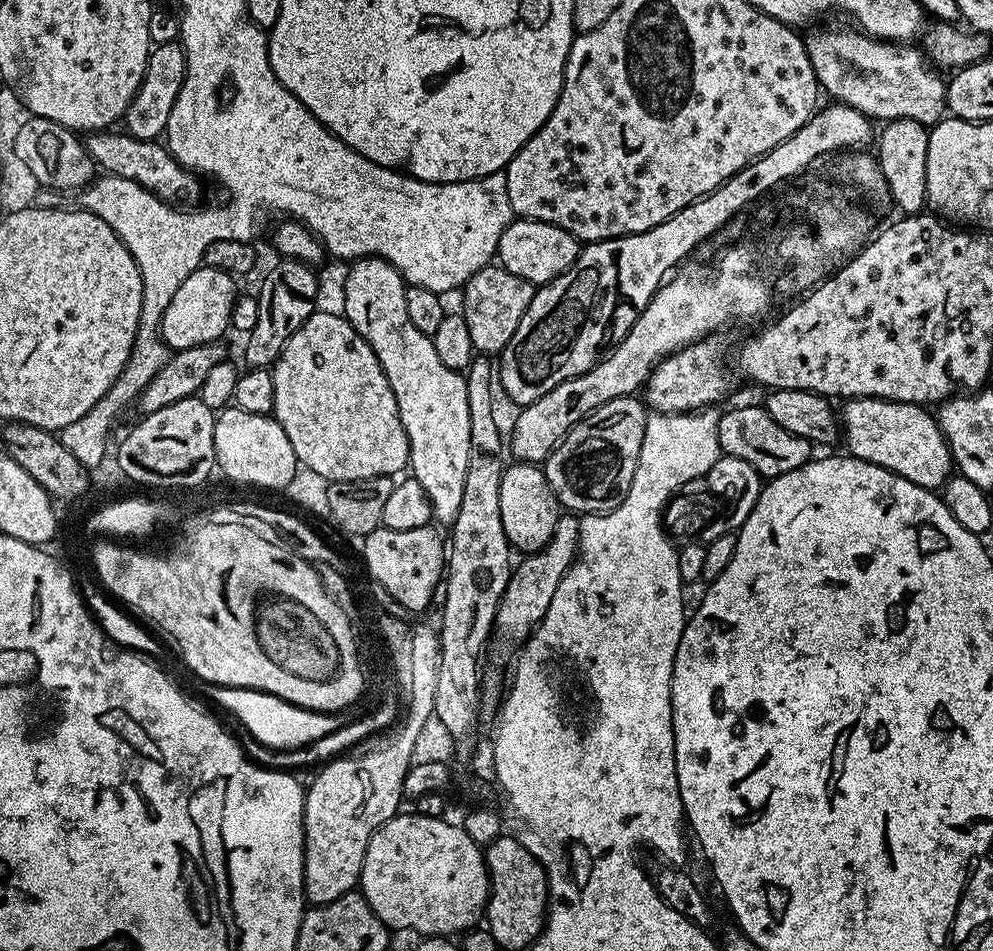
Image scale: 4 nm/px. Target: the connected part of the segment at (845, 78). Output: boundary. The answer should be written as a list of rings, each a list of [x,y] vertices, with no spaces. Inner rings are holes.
[[[828,24],[825,28],[816,28],[809,36],[803,37],[808,57],[814,66],[816,83],[823,91],[825,88],[832,95],[829,97],[833,101],[854,106],[854,110],[876,122],[910,118],[914,122],[933,126],[945,118],[948,85],[945,77],[940,77],[943,75],[929,63],[919,47],[909,46],[904,42],[877,40],[867,32],[861,32],[859,27],[851,27],[847,28],[844,24]]]

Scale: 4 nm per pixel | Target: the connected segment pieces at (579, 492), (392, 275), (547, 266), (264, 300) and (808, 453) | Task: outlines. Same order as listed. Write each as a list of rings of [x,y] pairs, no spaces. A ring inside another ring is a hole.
[[[635,395],[619,396],[601,408],[595,408],[585,420],[579,420],[565,434],[563,442],[543,461],[544,477],[550,482],[554,494],[565,509],[576,514],[603,514],[623,502],[624,495],[634,482],[634,470],[638,466],[638,454],[642,450],[642,438],[646,434],[649,418],[645,401],[636,399],[640,398]]]
[[[360,258],[349,268],[352,269],[349,270],[348,277],[344,280],[344,309],[342,309],[342,315],[345,320],[352,323],[357,334],[372,347],[382,370],[386,374],[386,378],[390,382],[390,390],[394,390],[394,398],[398,402],[398,412],[402,418],[402,426],[406,430],[406,438],[408,439],[408,463],[411,479],[420,483],[422,490],[426,490],[426,494],[430,498],[433,517],[437,521],[441,520],[444,526],[451,525],[452,519],[458,514],[458,506],[462,506],[462,489],[466,487],[466,466],[470,462],[470,454],[472,453],[472,447],[470,446],[470,402],[466,398],[466,379],[457,369],[446,366],[446,362],[442,362],[442,358],[438,358],[438,350],[434,350],[434,342],[431,336],[422,334],[422,330],[416,329],[414,322],[410,322],[410,318],[406,314],[404,277],[390,261],[379,258]]]
[[[516,218],[506,226],[496,247],[496,256],[499,266],[506,272],[524,278],[535,286],[543,286],[561,276],[577,260],[581,247],[581,241],[558,226]]]
[[[277,259],[277,264],[268,272],[268,277],[264,280],[264,285],[258,291],[258,322],[254,322],[254,330],[247,333],[244,344],[244,360],[248,368],[271,369],[276,360],[282,354],[286,342],[297,332],[304,323],[317,311],[316,295],[320,292],[320,284],[316,281],[313,265],[303,264],[297,260]]]
[[[762,406],[725,411],[718,422],[718,442],[723,455],[750,462],[750,466],[754,466],[754,470],[758,470],[762,478],[790,474],[790,470],[798,470],[798,466],[808,463],[814,456],[811,440],[790,434],[790,430],[778,426],[778,422],[774,422],[774,418],[770,418],[770,414]]]

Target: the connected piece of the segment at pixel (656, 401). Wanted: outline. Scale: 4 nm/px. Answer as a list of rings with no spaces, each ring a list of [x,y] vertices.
[[[715,339],[700,340],[672,356],[667,356],[653,368],[646,385],[646,404],[658,412],[694,412],[719,405],[728,392],[732,376],[724,365],[724,356]]]

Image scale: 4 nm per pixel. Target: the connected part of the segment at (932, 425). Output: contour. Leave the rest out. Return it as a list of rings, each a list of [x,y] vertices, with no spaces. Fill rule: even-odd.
[[[858,396],[849,399],[845,404],[848,405],[845,406],[844,412],[842,408],[842,440],[843,443],[848,443],[847,451],[851,455],[896,472],[902,478],[923,488],[943,489],[944,483],[954,472],[952,454],[940,432],[937,417],[927,407],[919,404],[903,404],[897,400],[879,400],[873,396]]]

